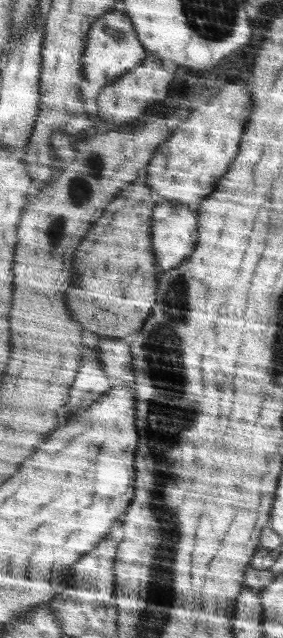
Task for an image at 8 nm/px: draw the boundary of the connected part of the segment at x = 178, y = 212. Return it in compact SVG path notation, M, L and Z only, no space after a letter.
M173 202L159 204L159 210L155 210L154 247L163 272L182 265L196 251L201 230L201 219L197 214L199 210L192 211L187 204Z

